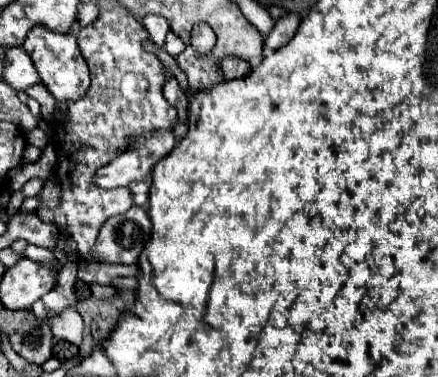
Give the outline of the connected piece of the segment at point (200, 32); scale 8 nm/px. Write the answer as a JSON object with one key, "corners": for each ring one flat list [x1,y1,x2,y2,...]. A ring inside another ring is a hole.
{"corners":[[204,23,202,25,196,25,192,29,192,43,190,45,194,47,194,51,200,57,210,55,212,49,214,49,214,45,216,45,216,35,214,35,212,27,210,25,204,25]]}

